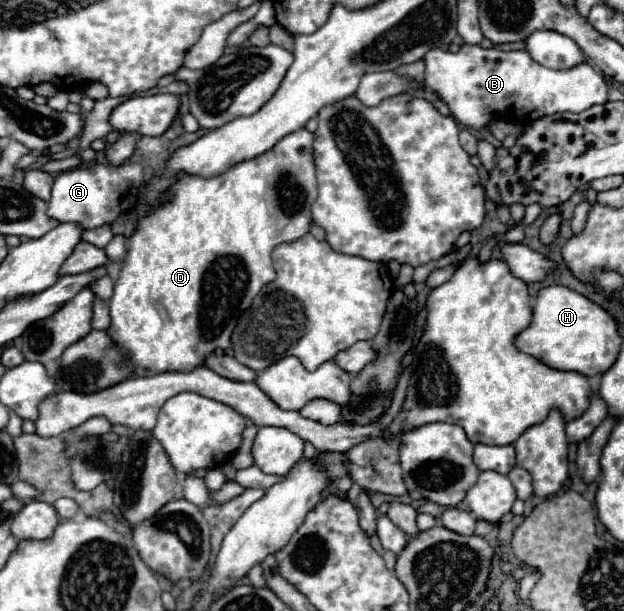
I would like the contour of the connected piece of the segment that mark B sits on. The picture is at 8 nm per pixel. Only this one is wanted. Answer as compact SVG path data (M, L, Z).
M462 44L458 52L434 48L424 56L426 62L426 88L434 90L450 108L450 116L472 130L484 130L496 118L508 118L520 124L528 124L542 116L560 114L560 112L582 112L594 104L604 104L608 96L608 86L604 76L590 64L582 62L568 70L552 70L534 62L524 50L496 50L482 48L472 44Z

